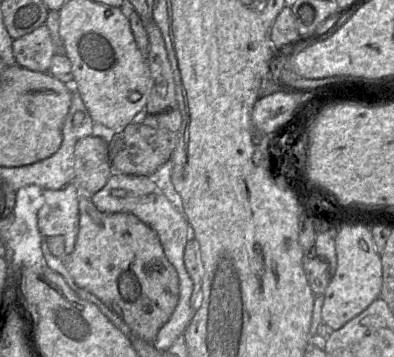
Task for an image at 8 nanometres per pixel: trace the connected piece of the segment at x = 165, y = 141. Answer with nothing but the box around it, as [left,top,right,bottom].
[109,119,178,176]

